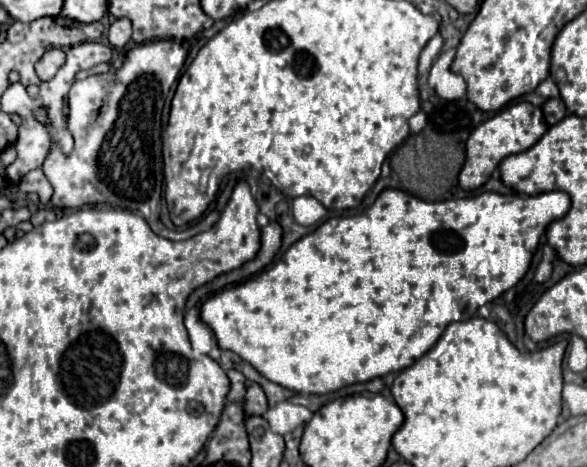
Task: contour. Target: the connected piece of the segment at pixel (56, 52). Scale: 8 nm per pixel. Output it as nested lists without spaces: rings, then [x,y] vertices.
[[[50,48],[38,62],[36,62],[36,74],[40,80],[50,80],[58,72],[58,68],[64,64],[66,54],[60,48]]]

